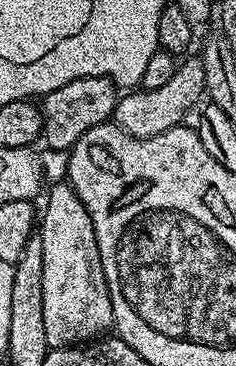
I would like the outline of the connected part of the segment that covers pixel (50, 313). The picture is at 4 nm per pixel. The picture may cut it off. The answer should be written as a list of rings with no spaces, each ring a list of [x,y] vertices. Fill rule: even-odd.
[[[69,184],[62,185],[46,191],[47,203],[43,210],[41,206],[41,221],[37,226],[44,253],[45,340],[51,348],[90,343],[106,335],[115,321],[93,220],[89,220],[89,212],[75,189]]]

